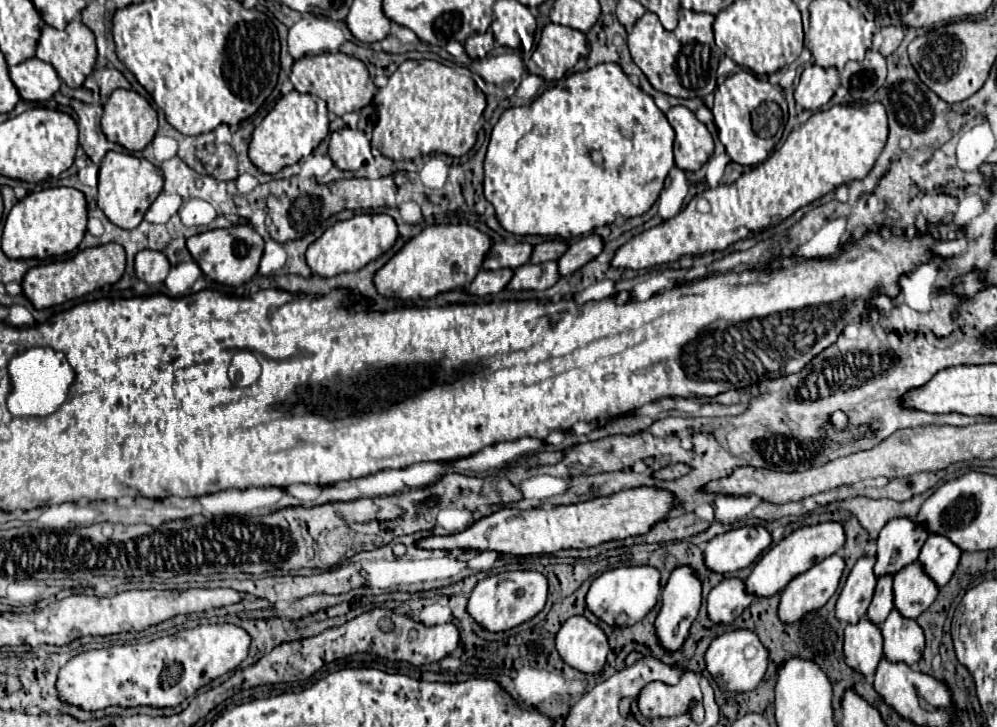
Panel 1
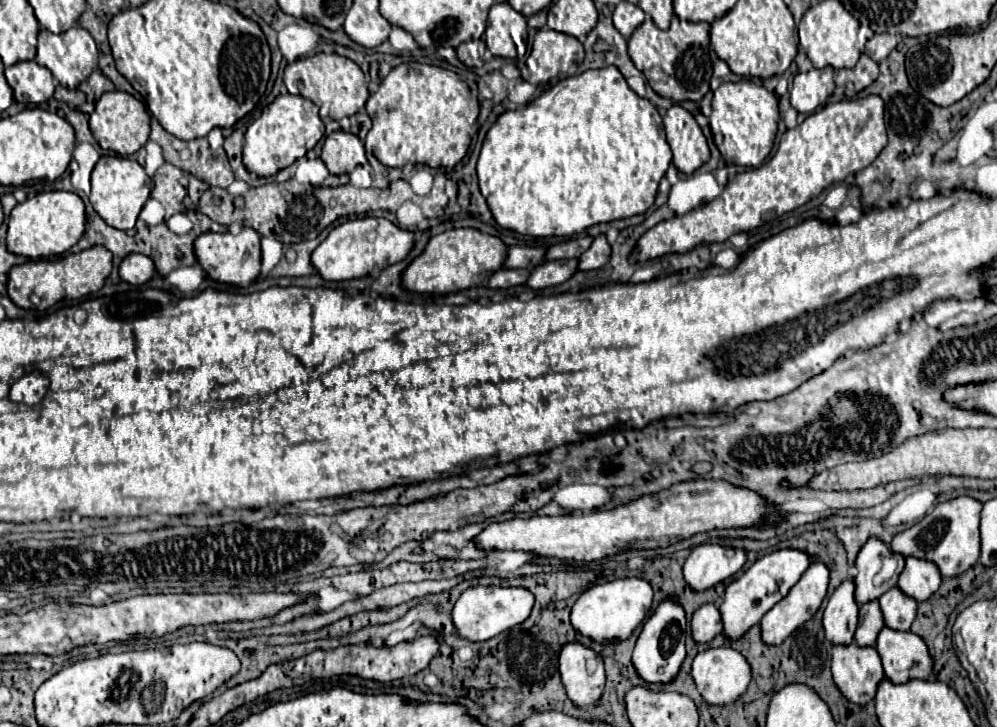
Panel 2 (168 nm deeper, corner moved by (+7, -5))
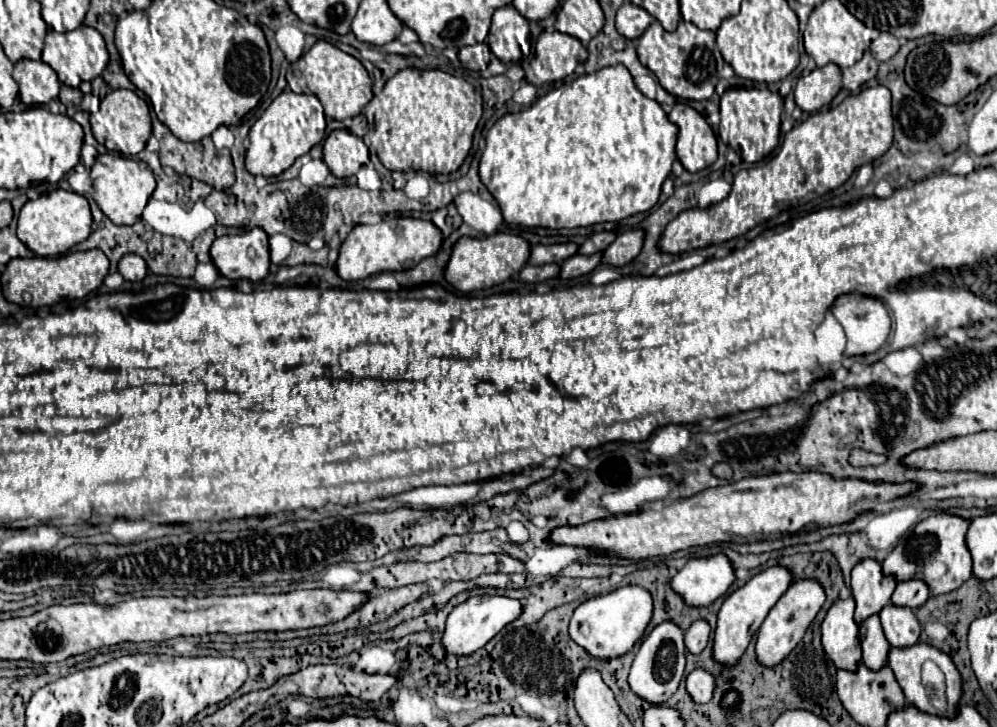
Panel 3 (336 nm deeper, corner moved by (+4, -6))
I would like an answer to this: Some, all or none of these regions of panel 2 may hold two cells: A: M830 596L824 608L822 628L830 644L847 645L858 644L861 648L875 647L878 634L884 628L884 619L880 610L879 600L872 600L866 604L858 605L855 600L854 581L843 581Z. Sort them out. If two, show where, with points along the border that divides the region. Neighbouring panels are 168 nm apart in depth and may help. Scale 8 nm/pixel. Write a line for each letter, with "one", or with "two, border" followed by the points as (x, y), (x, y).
A: two, border (859, 605), (858, 622), (853, 635), (854, 642)

